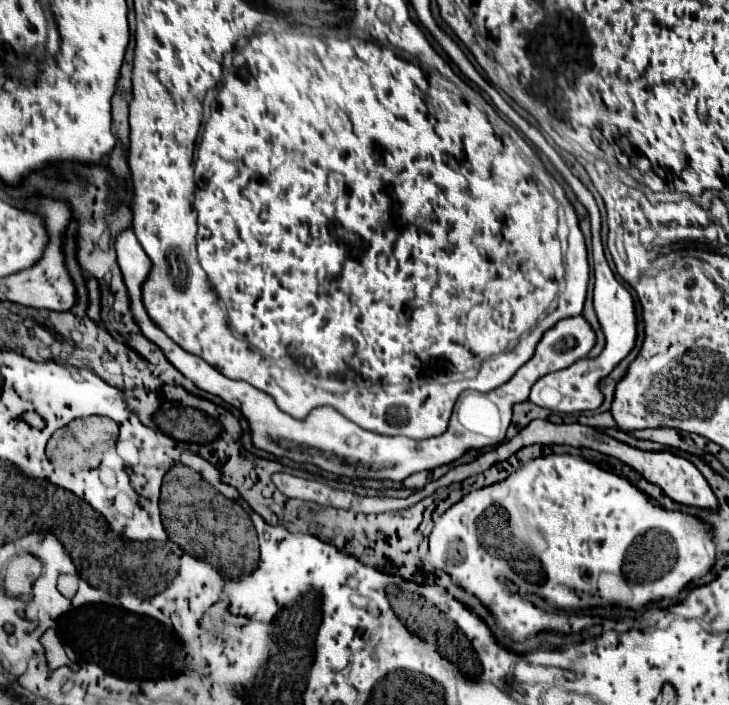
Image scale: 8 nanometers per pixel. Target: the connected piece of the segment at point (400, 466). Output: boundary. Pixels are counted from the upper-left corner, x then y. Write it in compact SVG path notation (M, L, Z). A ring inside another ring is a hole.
M131 227L123 229L117 235L115 249L117 249L117 261L119 261L119 267L121 267L121 273L123 273L123 281L125 281L127 293L129 293L129 309L131 309L131 315L133 315L135 323L143 331L143 335L149 341L153 341L163 351L167 361L177 371L185 375L189 381L193 381L199 389L203 389L211 395L217 395L225 403L237 407L243 413L243 417L249 421L251 443L257 449L263 449L263 451L275 455L277 459L287 457L287 459L297 461L297 463L313 463L319 469L341 475L341 477L377 479L377 481L383 481L383 479L403 481L403 479L407 479L409 475L413 475L417 471L425 471L425 469L433 471L441 465L453 463L471 449L481 449L481 447L499 443L499 441L493 441L493 439L485 439L483 435L473 435L473 431L465 429L457 421L455 411L453 411L449 429L443 435L421 439L421 441L409 439L409 437L387 437L387 435L365 431L365 429L353 425L349 419L341 417L341 413L337 413L329 407L313 409L313 413L309 413L309 417L305 421L297 421L297 419L289 417L287 413L281 413L281 409L277 409L277 403L273 401L273 397L269 397L267 393L261 393L259 389L251 387L245 381L225 379L221 373L217 373L217 369L213 369L201 357L177 349L177 345L173 345L173 341L169 341L169 337L165 337L165 333L161 333L159 329L153 329L153 321L149 321L149 315L145 313L145 307L143 307L141 291L141 281L145 281L145 277L149 275L151 261L149 261L147 253L143 251L141 243L137 241ZM283 443L293 443L293 445L299 445L299 447L285 447Z

